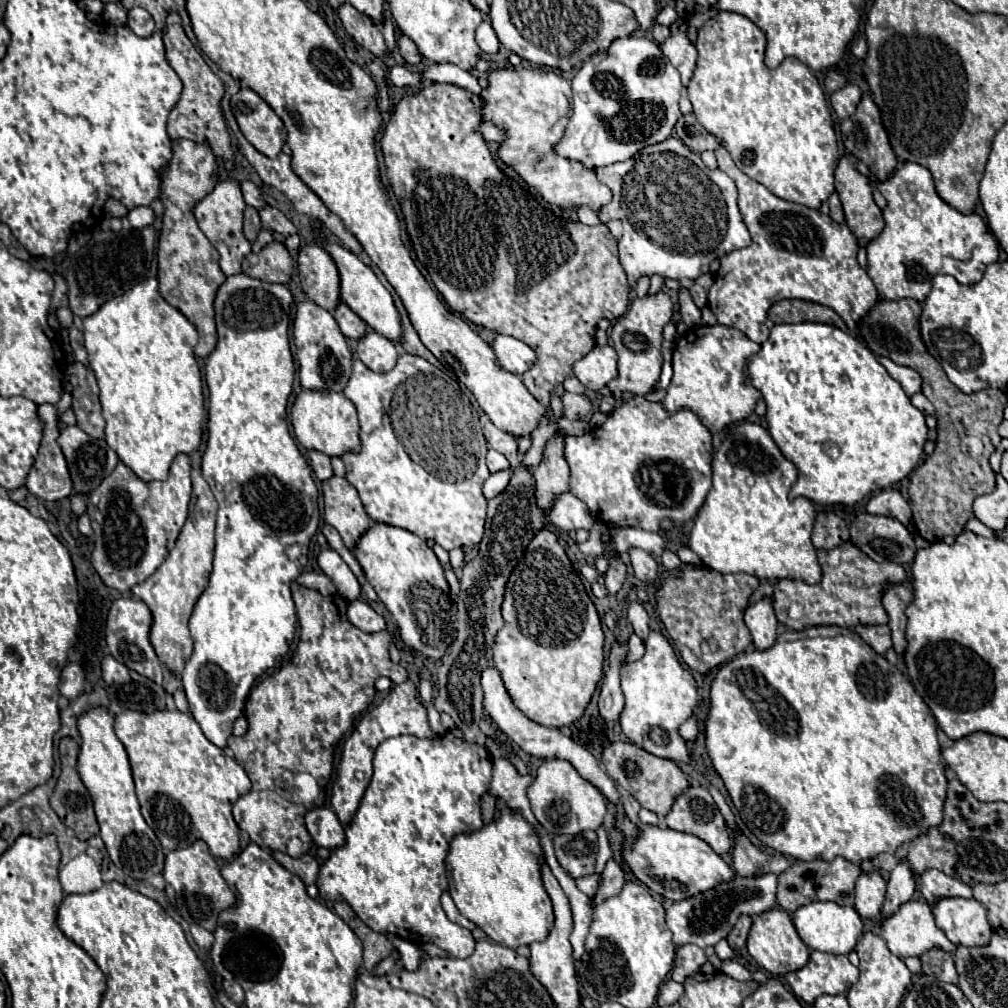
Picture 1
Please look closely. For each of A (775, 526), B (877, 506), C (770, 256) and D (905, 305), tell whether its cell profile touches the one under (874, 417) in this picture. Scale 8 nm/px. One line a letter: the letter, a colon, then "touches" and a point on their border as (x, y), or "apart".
A: touches (792, 463)
B: touches (878, 490)
C: touches (855, 337)
D: touches (916, 466)

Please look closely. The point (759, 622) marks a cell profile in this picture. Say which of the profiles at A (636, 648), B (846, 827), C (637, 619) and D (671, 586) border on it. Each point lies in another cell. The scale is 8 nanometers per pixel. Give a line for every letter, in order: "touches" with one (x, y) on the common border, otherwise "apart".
A: apart
B: touches (769, 647)
C: apart
D: touches (747, 627)

